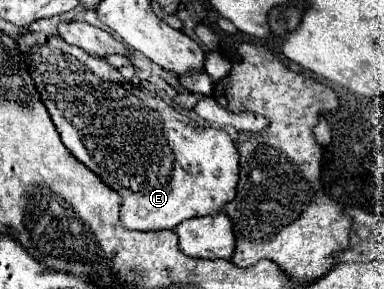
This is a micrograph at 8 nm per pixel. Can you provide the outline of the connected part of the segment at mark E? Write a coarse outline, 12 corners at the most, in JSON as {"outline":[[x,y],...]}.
{"outline":[[60,36],[16,46],[122,226],[216,214],[238,150]]}

